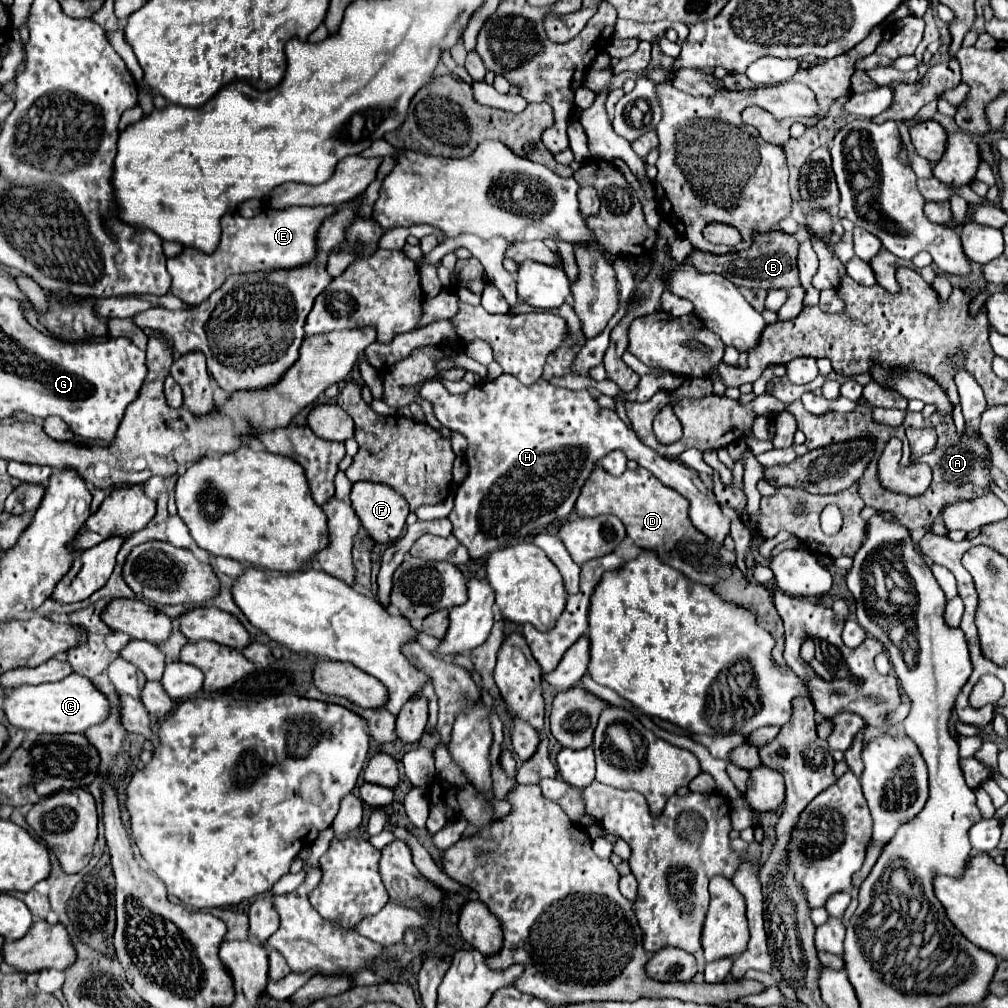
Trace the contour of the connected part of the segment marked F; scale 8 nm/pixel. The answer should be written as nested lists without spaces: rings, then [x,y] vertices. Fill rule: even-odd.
[[[358,481],[352,485],[350,501],[362,527],[376,543],[390,545],[400,537],[410,511],[406,499],[392,487]]]

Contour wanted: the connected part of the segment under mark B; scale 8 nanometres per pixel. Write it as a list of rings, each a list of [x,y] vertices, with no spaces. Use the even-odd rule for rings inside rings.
[[[774,231],[766,235],[756,235],[754,243],[746,251],[728,253],[728,255],[710,255],[702,251],[694,251],[690,255],[694,267],[704,273],[718,273],[732,281],[736,287],[750,287],[750,289],[790,289],[798,287],[798,269],[796,269],[796,253],[798,241],[794,235]]]

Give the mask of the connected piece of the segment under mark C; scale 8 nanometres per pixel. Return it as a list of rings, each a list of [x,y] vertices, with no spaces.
[[[68,675],[66,679],[42,685],[14,687],[4,695],[2,705],[12,727],[37,734],[84,733],[90,725],[102,723],[108,715],[108,699],[82,675]]]

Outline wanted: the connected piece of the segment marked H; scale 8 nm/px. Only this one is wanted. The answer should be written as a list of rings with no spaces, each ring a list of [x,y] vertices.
[[[500,375],[496,381],[484,381],[482,385],[462,395],[448,393],[440,379],[428,379],[424,381],[420,395],[434,405],[434,415],[444,427],[462,433],[468,441],[466,449],[468,475],[456,491],[454,509],[448,517],[454,527],[452,535],[468,549],[472,559],[480,559],[486,553],[504,549],[516,543],[516,539],[530,535],[538,527],[552,523],[554,519],[564,519],[574,509],[580,489],[590,477],[594,465],[606,453],[616,449],[622,451],[628,459],[636,461],[640,467],[652,471],[664,485],[684,495],[690,501],[690,519],[694,527],[700,529],[704,535],[708,535],[716,543],[722,543],[730,531],[730,519],[722,515],[714,493],[704,487],[696,471],[684,467],[680,461],[664,459],[656,451],[646,447],[634,435],[634,431],[616,415],[614,409],[602,409],[592,399],[592,395],[588,395],[586,389],[582,391],[558,389],[544,379],[538,379],[534,385],[526,387],[512,375]]]

